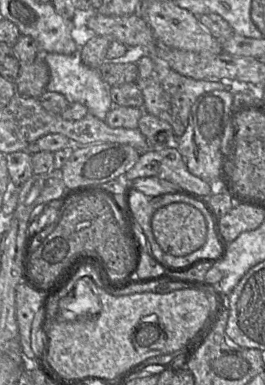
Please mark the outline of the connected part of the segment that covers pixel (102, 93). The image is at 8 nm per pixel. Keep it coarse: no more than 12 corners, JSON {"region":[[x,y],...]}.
{"region":[[81,49],[43,53],[50,70],[46,91],[81,103],[105,121],[110,86],[86,66]]}

